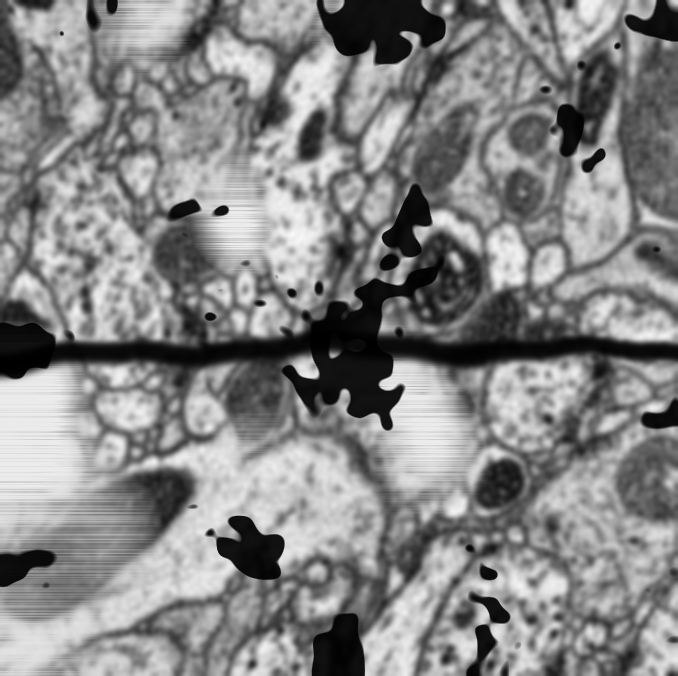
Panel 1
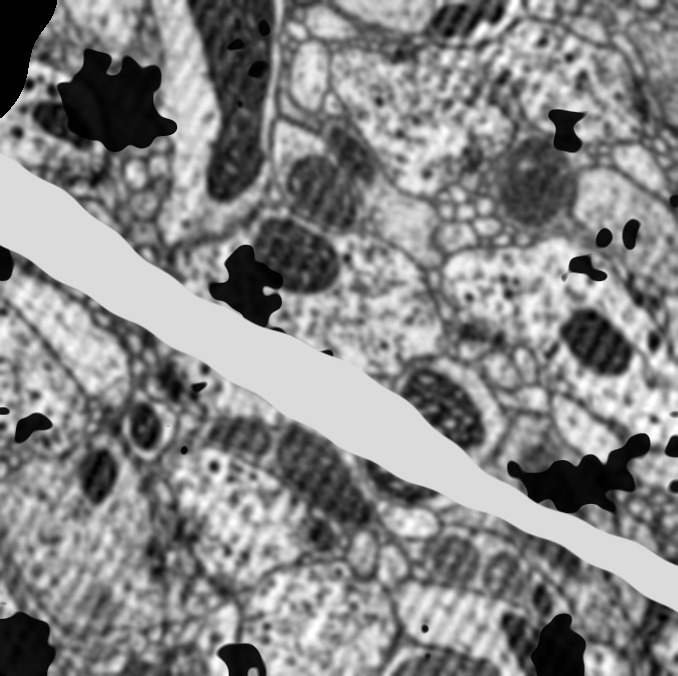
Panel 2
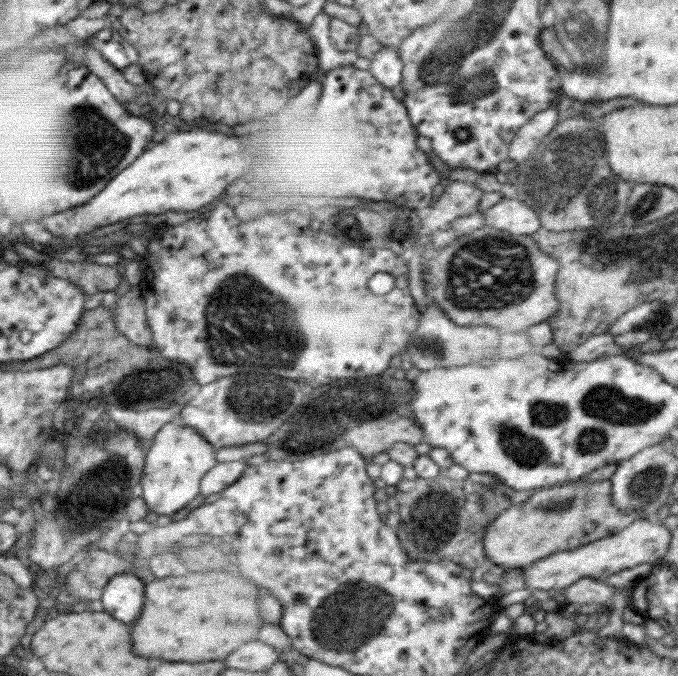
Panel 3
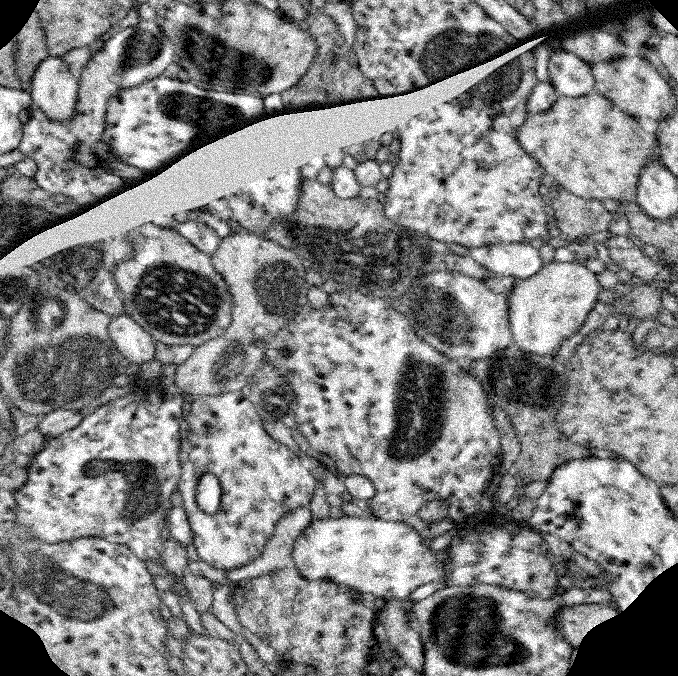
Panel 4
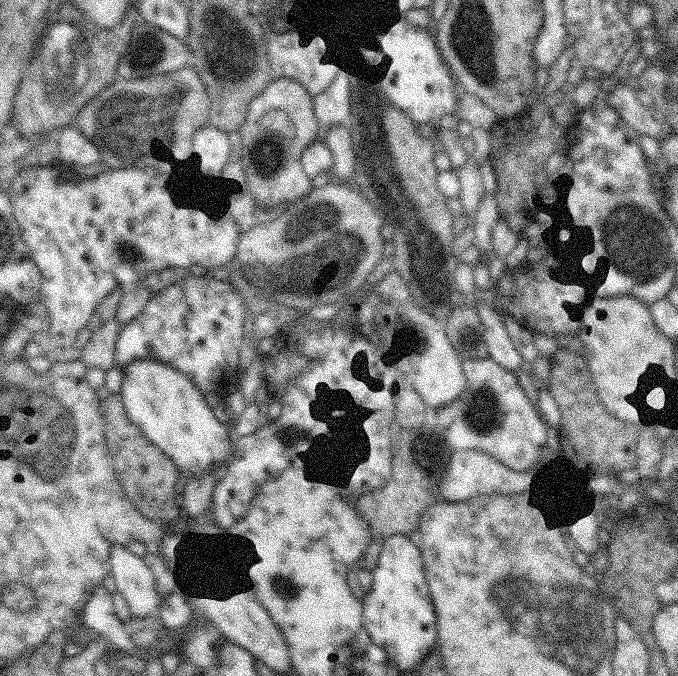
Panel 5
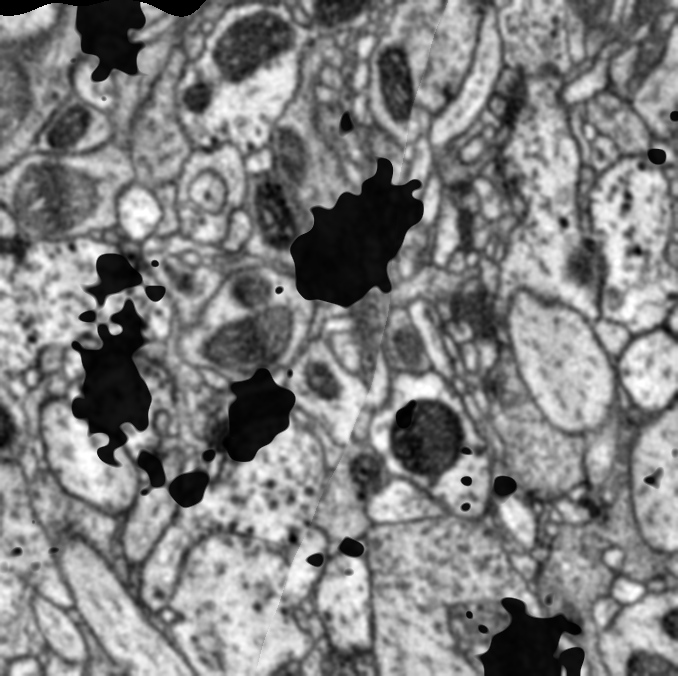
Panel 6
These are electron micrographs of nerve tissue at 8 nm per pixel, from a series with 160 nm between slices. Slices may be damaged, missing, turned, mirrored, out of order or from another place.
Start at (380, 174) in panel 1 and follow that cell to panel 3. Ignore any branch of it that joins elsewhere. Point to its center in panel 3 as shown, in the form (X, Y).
(437, 343)

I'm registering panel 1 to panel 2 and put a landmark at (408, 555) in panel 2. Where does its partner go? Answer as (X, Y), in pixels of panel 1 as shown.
(544, 240)

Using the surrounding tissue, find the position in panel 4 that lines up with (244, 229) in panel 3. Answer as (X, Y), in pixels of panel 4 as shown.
(378, 483)

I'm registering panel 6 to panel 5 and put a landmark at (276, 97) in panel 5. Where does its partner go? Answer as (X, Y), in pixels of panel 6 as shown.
(202, 167)

